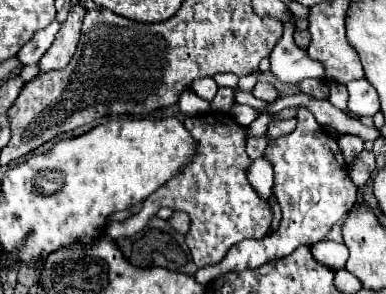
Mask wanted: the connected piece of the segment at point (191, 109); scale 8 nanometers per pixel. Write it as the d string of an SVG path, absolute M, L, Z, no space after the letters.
M187 89L185 93L181 93L179 97L179 109L185 113L185 115L203 115L203 113L209 113L211 111L211 103L197 97L191 89Z

